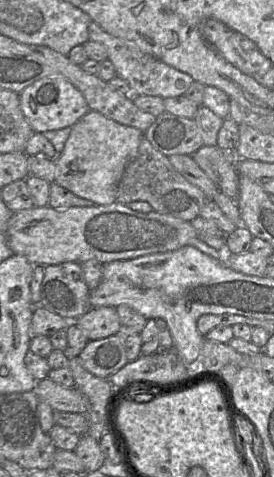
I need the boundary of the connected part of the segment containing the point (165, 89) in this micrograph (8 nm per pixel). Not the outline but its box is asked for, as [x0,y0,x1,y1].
[88,21,194,99]

